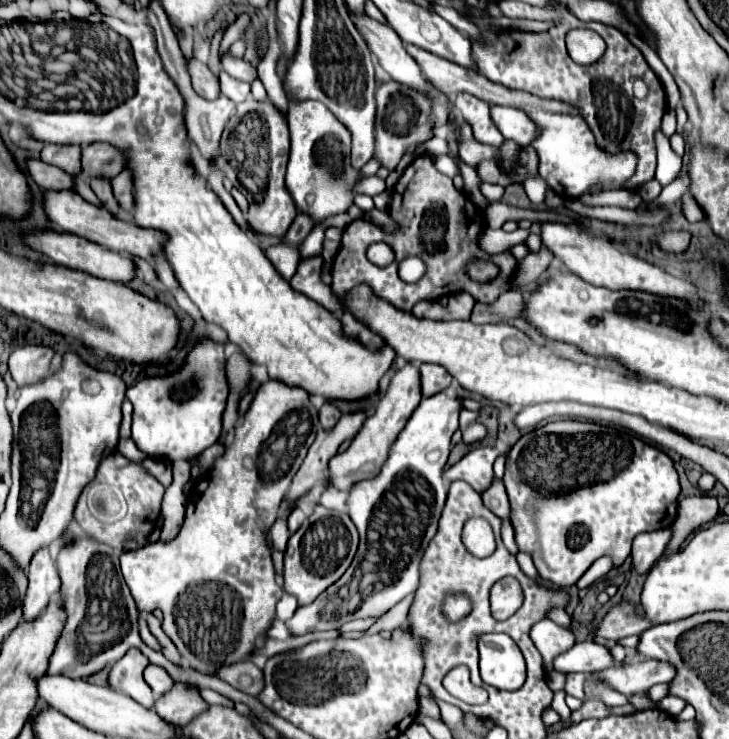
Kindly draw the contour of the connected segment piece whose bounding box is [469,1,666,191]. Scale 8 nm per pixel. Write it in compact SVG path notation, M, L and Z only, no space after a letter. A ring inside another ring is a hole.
M498 1L498 7L510 19L556 21L556 27L546 33L504 31L492 35L484 31L482 43L469 37L472 51L476 55L476 63L480 63L482 75L508 89L526 91L540 99L556 99L572 105L574 109L580 111L582 119L588 123L598 149L606 153L622 153L622 151L634 153L638 163L632 177L622 185L622 189L636 191L644 183L654 179L656 131L660 129L662 115L666 113L666 93L660 79L646 63L644 55L618 29L608 27L604 23L584 23L564 9L540 9L522 1ZM570 27L592 29L606 41L606 53L598 63L590 67L582 67L568 57L564 37L570 31ZM636 79L642 79L648 85L648 95L644 99L634 97L632 87ZM612 99L616 107L608 107L608 101L612 103Z

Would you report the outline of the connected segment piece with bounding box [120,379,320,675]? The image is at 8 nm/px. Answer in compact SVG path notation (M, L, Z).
M270 379L260 385L242 425L234 431L234 443L216 459L208 479L200 479L186 505L186 519L180 533L172 541L156 541L148 547L120 555L122 575L132 591L138 611L160 609L164 613L164 631L176 643L180 655L198 671L214 675L220 665L232 665L248 659L258 635L266 633L276 619L276 603L282 589L274 579L274 565L264 533L278 517L280 501L284 499L292 477L300 469L316 433L320 429L318 411L310 403L308 391Z

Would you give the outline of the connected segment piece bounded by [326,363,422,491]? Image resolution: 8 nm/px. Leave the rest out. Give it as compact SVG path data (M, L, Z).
M408 363L404 369L396 371L396 375L390 381L388 391L384 393L384 397L378 401L374 415L370 415L364 421L364 427L360 429L360 433L352 439L352 445L344 451L338 453L330 459L328 463L328 487L334 487L338 491L348 491L348 487L360 479L368 479L372 475L376 475L376 471L380 471L386 455L388 455L388 447L394 443L396 435L404 429L406 421L410 419L412 411L418 407L422 395L420 395L420 373L418 367Z

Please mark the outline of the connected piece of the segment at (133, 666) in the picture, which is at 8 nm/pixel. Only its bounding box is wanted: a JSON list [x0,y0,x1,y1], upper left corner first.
[108,651,156,711]

